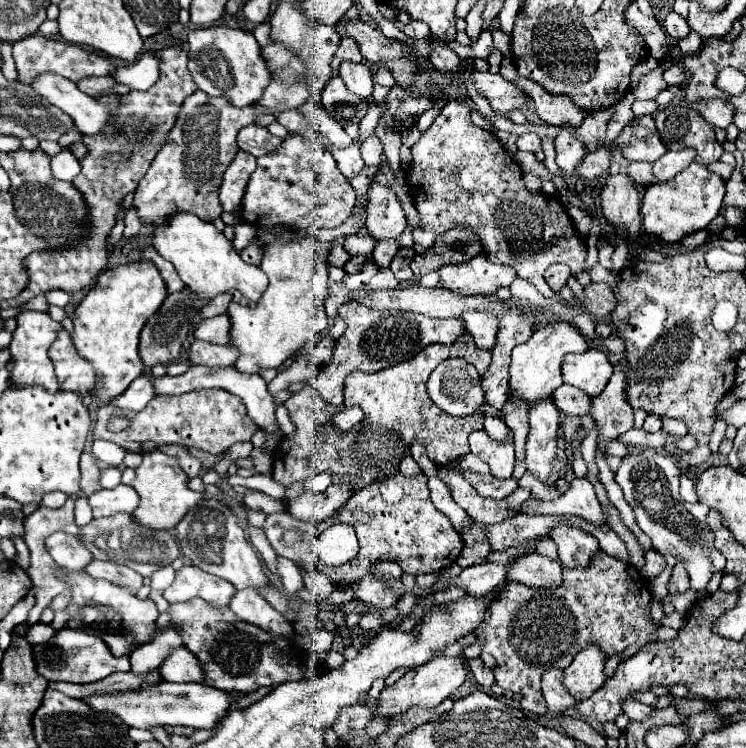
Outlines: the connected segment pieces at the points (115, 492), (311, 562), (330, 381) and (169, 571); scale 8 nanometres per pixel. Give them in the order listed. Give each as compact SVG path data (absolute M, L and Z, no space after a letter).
M117 485L113 489L101 489L89 497L93 517L111 517L117 513L133 513L139 503L139 495L131 485Z
M397 471L395 477L387 477L383 481L377 481L375 485L355 491L353 497L331 519L325 519L321 523L305 523L303 521L301 527L309 533L309 537L318 537L321 531L325 531L327 527L337 525L337 523L355 527L361 549L355 559L347 561L341 567L323 565L317 559L317 555L313 555L309 549L305 551L305 539L293 547L287 547L287 549L281 547L281 531L287 529L287 515L289 513L283 511L283 513L275 513L275 515L267 517L265 535L271 543L271 547L279 555L295 561L299 567L319 569L321 573L325 573L329 577L329 581L335 587L341 587L341 589L359 583L365 577L365 573L371 573L375 561L399 561L403 573L409 573L409 575L439 573L439 571L447 569L451 563L455 563L457 555L463 549L461 535L447 521L447 515L439 513L439 509L435 509L435 505L431 503L429 489L427 489L427 477L423 473L415 475L415 477L407 477L401 471Z
M347 303L339 309L339 315L347 321L347 331L335 341L333 357L329 363L321 365L317 375L307 383L331 405L341 405L343 399L343 383L345 377L353 371L375 373L395 363L407 361L415 357L423 347L433 343L451 345L461 333L465 333L465 325L461 319L433 319L427 315L411 313L411 311L379 311L361 303Z
M168 565L159 568L150 578L151 589L163 591L173 582L175 571L170 565Z

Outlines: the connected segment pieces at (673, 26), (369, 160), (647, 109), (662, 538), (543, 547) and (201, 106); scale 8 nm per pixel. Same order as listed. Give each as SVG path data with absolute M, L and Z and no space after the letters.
M671 11L665 19L663 19L663 27L667 31L667 35L675 37L675 39L683 39L687 37L687 19L683 19L681 15L677 15L675 11Z
M371 135L369 139L363 141L361 145L361 157L365 161L367 167L379 167L381 165L381 155L383 155L383 145L379 141L379 137Z
M635 101L633 107L631 107L631 111L633 111L637 117L641 117L641 115L651 115L651 113L655 113L657 109L659 109L659 107L657 107L655 101Z
M631 449L621 459L615 473L617 485L625 493L625 501L635 513L637 525L653 541L653 549L659 553L681 555L687 561L687 571L691 577L691 587L705 587L715 573L707 553L713 549L713 531L705 523L709 507L703 503L687 503L679 495L681 469L671 455L657 449Z
M541 539L541 541L537 543L537 551L543 556L557 559L557 545L555 545L551 539Z
M195 91L189 95L181 109L179 117L165 137L159 153L155 155L149 171L135 191L135 207L139 219L147 225L165 221L175 211L189 211L199 215L203 221L213 221L221 217L223 209L219 205L219 185L225 169L235 159L239 151L235 137L239 129L257 123L257 115L267 113L263 105L251 105L245 109L235 109L227 97L211 97L203 91Z

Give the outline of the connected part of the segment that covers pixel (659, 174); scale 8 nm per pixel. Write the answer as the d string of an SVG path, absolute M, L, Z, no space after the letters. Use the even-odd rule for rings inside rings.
M683 149L683 151L667 151L659 161L653 163L653 175L655 181L667 181L671 177L675 177L677 173L685 171L687 165L695 159L695 151L693 149Z

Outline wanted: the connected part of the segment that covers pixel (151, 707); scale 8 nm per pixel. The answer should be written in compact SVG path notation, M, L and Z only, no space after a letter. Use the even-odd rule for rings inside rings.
M155 683L149 687L139 687L133 691L115 691L115 693L101 693L89 695L81 699L83 703L91 705L91 709L99 713L111 713L119 717L125 725L137 729L157 729L157 727L195 727L195 729L213 729L215 723L223 717L229 709L231 699L229 693L201 685L201 683Z

